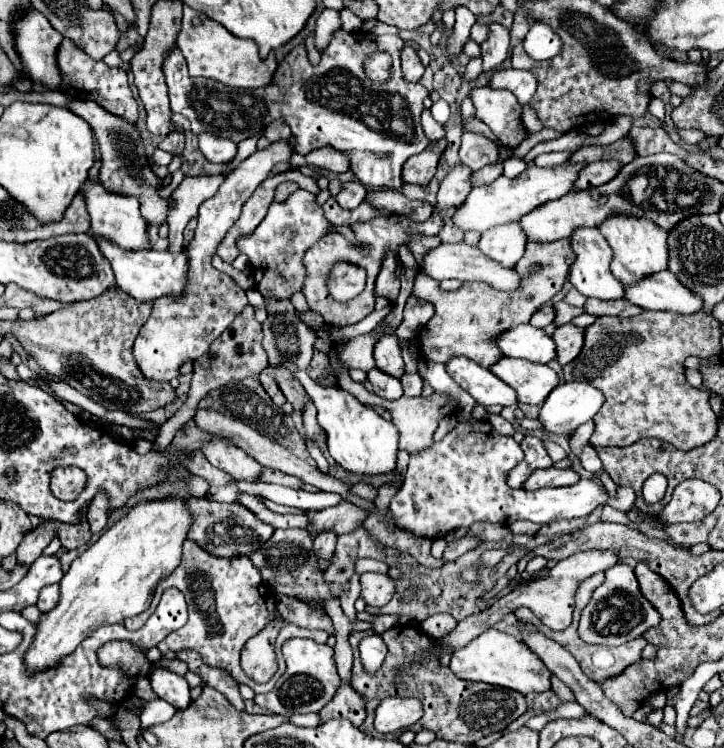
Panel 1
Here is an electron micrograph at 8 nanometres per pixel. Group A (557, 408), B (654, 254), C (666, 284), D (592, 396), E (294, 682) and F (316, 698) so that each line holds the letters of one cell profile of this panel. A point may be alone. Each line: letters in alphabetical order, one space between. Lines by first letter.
A D
B
C
E F

